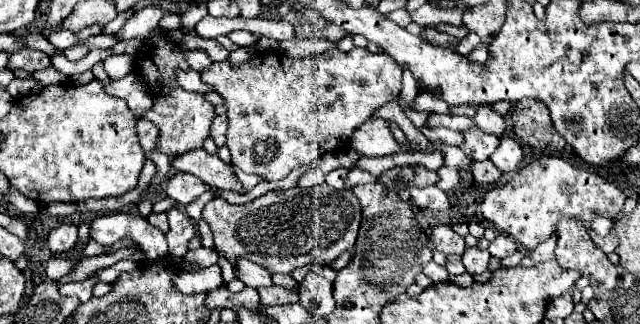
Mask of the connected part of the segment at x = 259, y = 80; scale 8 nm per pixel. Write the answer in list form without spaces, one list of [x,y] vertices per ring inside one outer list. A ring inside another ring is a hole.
[[[332,48],[332,50],[326,50],[322,54],[316,54],[316,56],[308,56],[308,58],[290,58],[290,56],[284,56],[280,52],[260,52],[260,54],[254,54],[248,62],[240,64],[240,66],[232,66],[230,62],[212,62],[206,70],[200,72],[202,76],[202,82],[210,84],[214,88],[214,92],[218,92],[222,98],[224,98],[224,106],[226,106],[226,116],[228,116],[228,134],[226,134],[226,146],[230,148],[232,152],[232,162],[234,166],[242,168],[244,172],[250,172],[250,174],[258,174],[258,176],[264,176],[266,180],[284,180],[294,168],[300,168],[300,166],[306,166],[310,162],[314,162],[314,158],[326,154],[326,152],[334,152],[342,146],[342,140],[350,140],[350,136],[354,134],[354,130],[366,122],[382,104],[390,102],[390,100],[396,100],[396,96],[400,94],[400,80],[402,80],[402,70],[400,66],[396,66],[396,62],[392,62],[392,58],[388,58],[388,54],[372,54],[368,52],[366,48],[352,48],[350,52],[340,52],[338,48]]]

